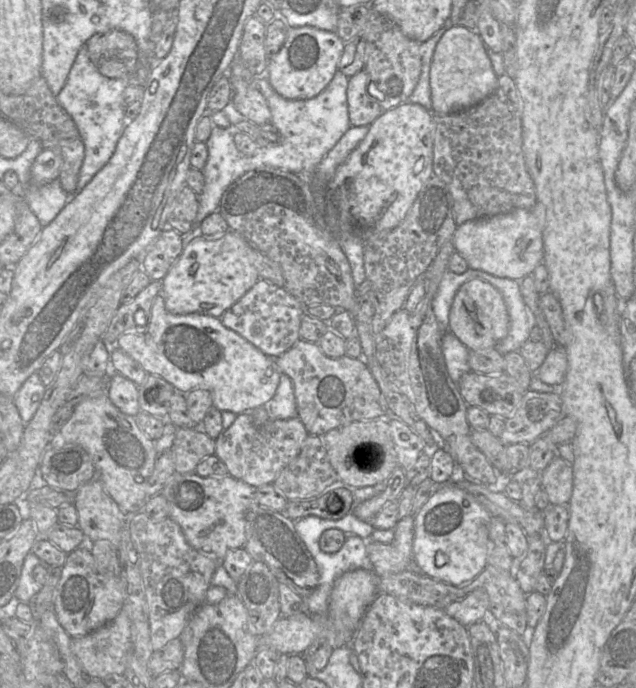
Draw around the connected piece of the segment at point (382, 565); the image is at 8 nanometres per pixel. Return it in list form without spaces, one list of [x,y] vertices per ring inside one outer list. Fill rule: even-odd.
[[[407,515],[402,518],[394,528],[395,536],[390,544],[383,544],[377,541],[366,541],[366,552],[370,559],[373,572],[377,577],[389,576],[409,570],[416,566],[413,559],[413,541],[414,541],[414,516]]]

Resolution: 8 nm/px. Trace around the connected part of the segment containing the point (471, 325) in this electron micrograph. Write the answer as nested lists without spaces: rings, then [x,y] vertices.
[[[475,278],[458,289],[449,314],[449,328],[469,351],[494,348],[509,331],[509,314],[501,293],[490,283]]]

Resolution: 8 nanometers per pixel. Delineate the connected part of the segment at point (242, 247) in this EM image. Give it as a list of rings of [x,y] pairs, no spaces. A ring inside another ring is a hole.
[[[232,230],[216,240],[197,236],[185,241],[181,254],[161,280],[166,310],[176,315],[200,313],[220,318],[260,279],[249,259],[251,249],[250,244]]]

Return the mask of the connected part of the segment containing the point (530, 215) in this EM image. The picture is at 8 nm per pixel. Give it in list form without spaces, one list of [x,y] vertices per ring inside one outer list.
[[[537,202],[529,209],[519,208],[504,214],[466,221],[456,227],[452,242],[455,251],[466,260],[469,268],[520,281],[532,275],[533,270],[543,262],[544,226],[545,207]]]

